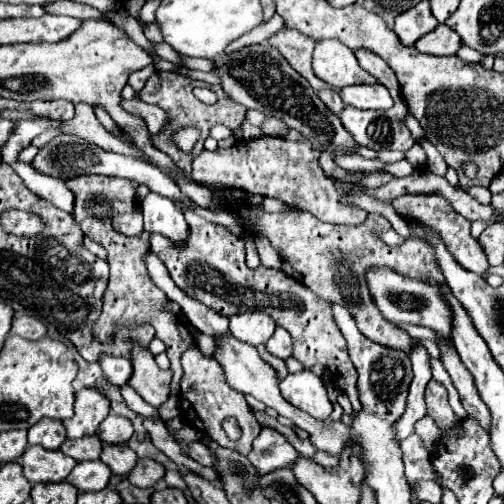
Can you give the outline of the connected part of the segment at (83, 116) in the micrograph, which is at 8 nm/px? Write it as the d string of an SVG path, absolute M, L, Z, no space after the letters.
M80 104L76 110L76 116L72 122L64 122L62 126L64 134L76 134L96 146L100 146L102 150L108 152L116 152L116 154L126 154L126 156L136 156L142 152L136 146L128 146L122 140L114 138L110 132L106 132L106 128L98 122L94 110L88 104Z

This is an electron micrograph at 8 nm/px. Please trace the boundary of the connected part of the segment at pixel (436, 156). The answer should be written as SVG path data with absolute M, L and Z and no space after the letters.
M416 140L422 148L424 148L424 152L428 154L428 168L434 172L434 174L438 174L438 176L444 176L446 174L446 162L444 162L444 158L440 156L440 152L428 142L428 140Z

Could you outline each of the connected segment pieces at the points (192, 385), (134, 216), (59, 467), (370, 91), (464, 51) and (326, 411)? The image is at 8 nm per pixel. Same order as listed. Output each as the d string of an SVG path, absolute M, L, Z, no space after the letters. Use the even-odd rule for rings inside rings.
M198 346L186 350L182 354L182 368L184 368L184 376L182 376L182 392L180 392L180 410L182 410L182 416L184 420L196 428L198 432L202 432L204 436L216 440L220 446L224 448L232 448L232 450L238 450L240 454L248 454L250 448L252 448L252 442L254 438L260 434L262 426L256 422L256 418L252 416L246 400L244 400L244 394L236 392L234 388L228 386L226 382L226 376L224 376L224 370L220 368L220 364L214 360L214 358L206 358ZM224 418L236 418L240 428L242 428L242 438L238 442L232 442L224 430L222 430L222 420Z
M138 207L133 213L119 214L113 217L114 229L127 236L136 236L144 230L143 212Z
M28 446L22 454L24 476L28 482L62 482L78 462L64 456L60 450L46 450L44 446Z
M382 84L348 86L348 88L342 88L340 96L344 104L352 104L362 110L388 110L394 104L390 92Z
M462 45L461 48L458 50L456 55L463 60L464 62L468 63L476 63L481 60L481 58L484 57L483 54L479 53L476 50L473 50L472 48L468 47L467 45Z
M300 370L300 372L288 374L280 382L280 392L286 402L308 412L318 420L326 420L332 412L332 404L326 396L324 382L312 370Z

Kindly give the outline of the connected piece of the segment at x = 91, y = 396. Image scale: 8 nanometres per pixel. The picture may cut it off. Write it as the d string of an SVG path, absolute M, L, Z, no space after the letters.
M84 388L76 392L74 416L64 420L68 438L80 438L80 436L94 434L100 422L108 416L108 412L110 412L110 400L100 390Z

